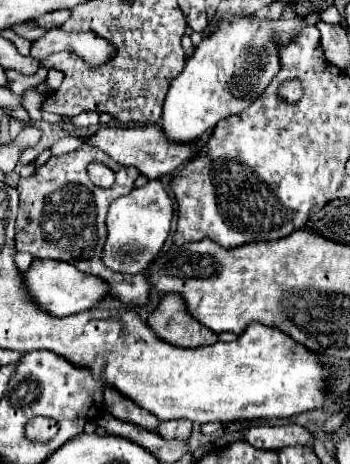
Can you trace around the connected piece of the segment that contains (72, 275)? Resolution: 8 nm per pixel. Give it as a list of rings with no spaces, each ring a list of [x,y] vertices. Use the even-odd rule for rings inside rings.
[[[36,259],[32,263],[32,267],[26,271],[26,283],[32,293],[32,299],[44,311],[48,311],[50,315],[56,315],[56,317],[88,311],[110,295],[108,293],[110,285],[102,277],[96,277],[90,273],[80,273],[74,265],[68,265],[66,261],[52,261],[52,259]]]

